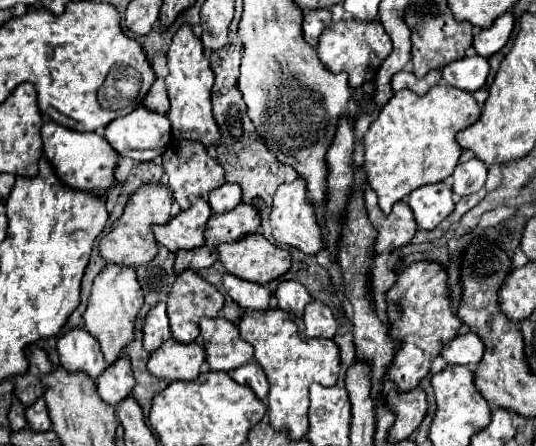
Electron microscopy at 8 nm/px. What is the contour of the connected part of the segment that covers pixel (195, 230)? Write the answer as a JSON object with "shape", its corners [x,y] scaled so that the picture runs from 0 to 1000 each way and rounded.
{"shape":[[[362,444],[351,471],[340,471],[310,502],[291,502],[284,520],[295,547],[310,552],[317,565],[358,561],[381,547],[381,511],[392,480],[392,457],[381,444]]]}

